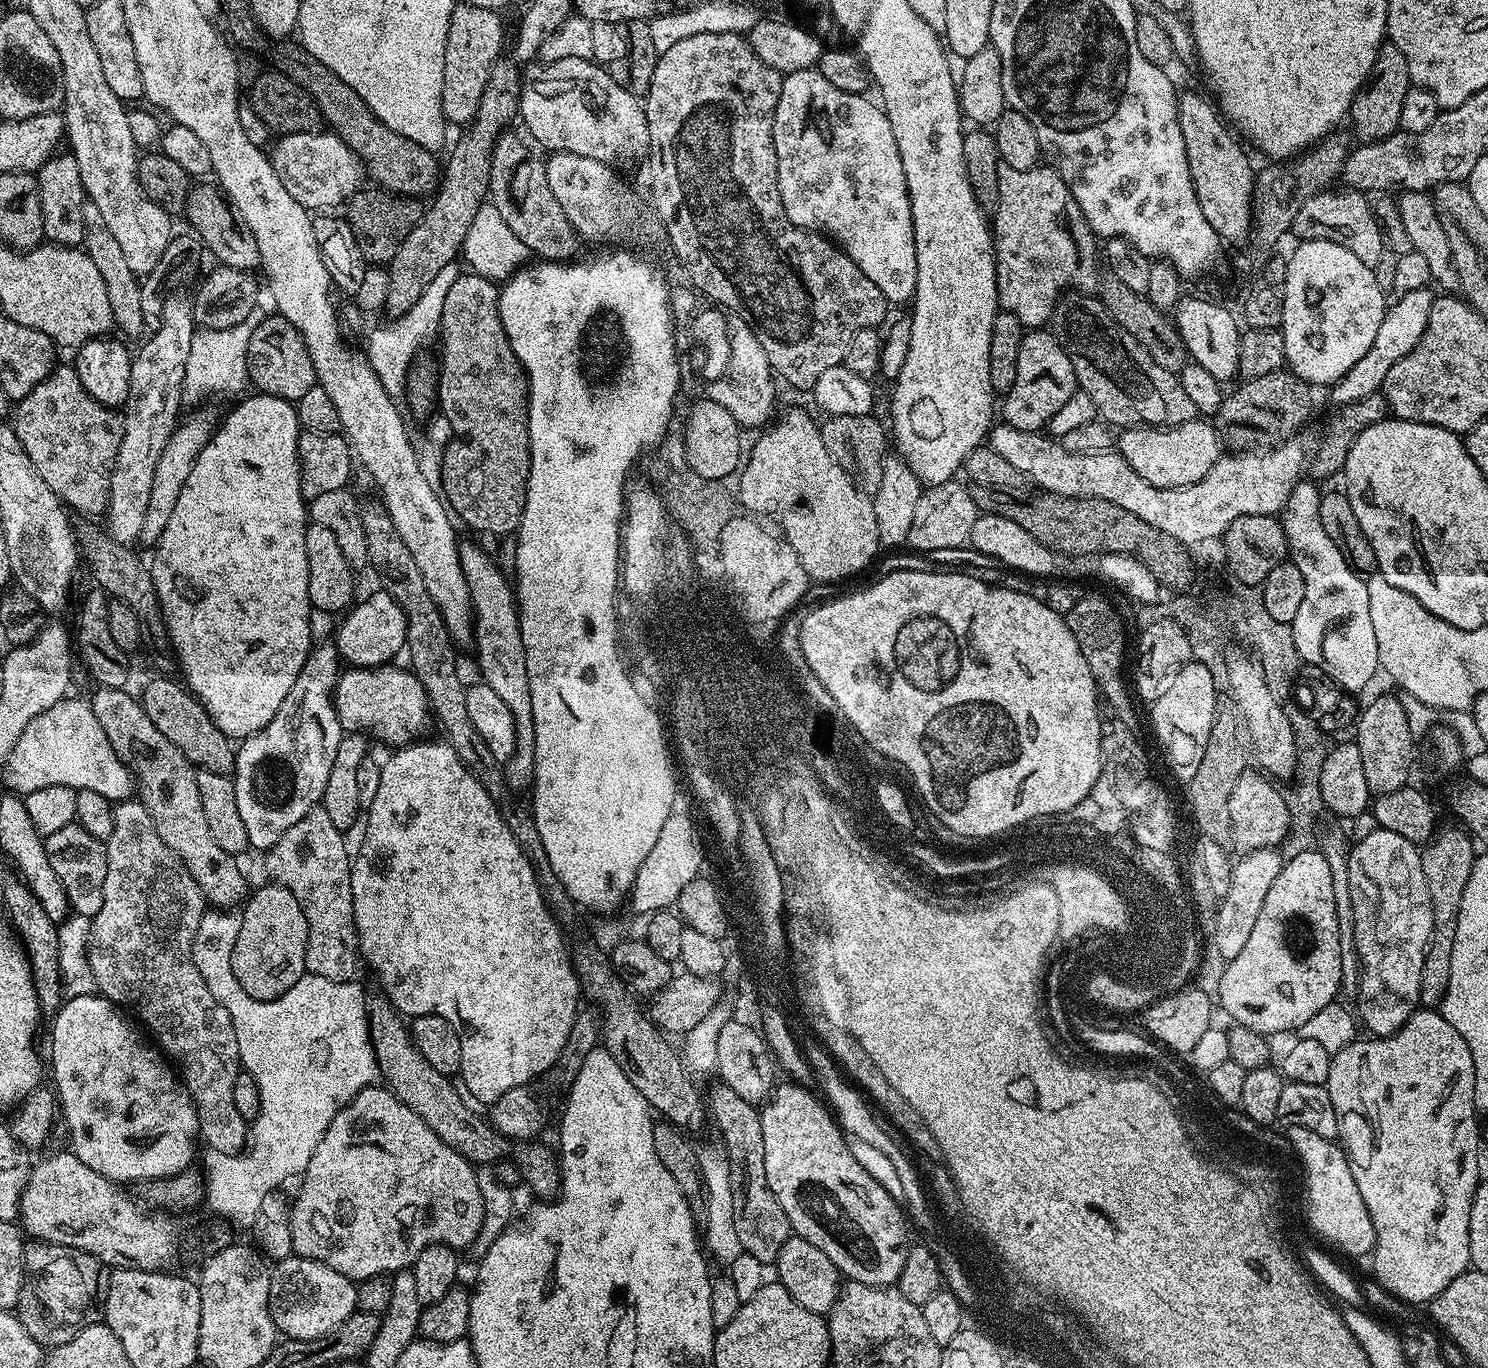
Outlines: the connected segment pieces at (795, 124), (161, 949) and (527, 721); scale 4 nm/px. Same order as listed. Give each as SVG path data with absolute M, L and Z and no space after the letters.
M807 68L797 72L789 72L780 81L780 97L778 106L772 111L772 138L774 140L774 154L778 164L778 194L782 198L784 213L790 218L794 226L804 228L808 232L817 232L827 236L841 252L847 254L852 261L882 290L884 299L889 305L907 305L916 294L916 279L918 278L918 262L916 261L916 247L914 246L914 226L910 214L910 198L906 186L906 174L902 170L902 158L898 158L898 142L894 142L894 130L888 121L883 107L879 103L871 104L869 97L864 94L850 94L846 90L838 90L838 86L826 82L826 78L816 68Z
M117 803L112 810L112 831L106 837L104 850L106 854L106 882L102 886L102 910L98 910L98 914L91 917L90 927L86 933L87 971L90 975L92 974L92 980L96 983L95 991L105 1000L111 1001L117 1006L129 1004L136 1011L137 1018L148 1027L149 1033L147 1032L147 1035L154 1041L155 1047L169 1061L176 1060L177 1065L175 1064L175 1067L178 1069L179 1079L188 1095L192 1097L192 1104L196 1108L196 1118L200 1124L199 1135L202 1137L203 1143L205 1140L208 1143L207 1147L217 1152L235 1152L243 1149L246 1144L246 1120L245 1117L240 1116L234 1106L234 1082L242 1074L238 1042L230 1014L226 1014L226 1010L222 1010L222 1006L218 1006L218 998L214 998L214 994L210 994L210 986L206 986L206 982L202 982L202 974L198 974L198 966L194 966L192 961L192 943L197 930L200 929L200 923L203 922L206 915L204 891L200 889L198 882L194 882L190 870L182 863L178 853L170 850L170 846L166 846L166 842L162 842L162 838L158 838L158 830L152 824L148 809L144 807L143 803L132 803Z
M466 542L460 544L460 569L462 574L466 578L466 584L470 590L470 596L473 604L474 615L474 645L476 644L476 652L474 652L474 659L476 664L480 668L480 679L483 683L490 686L490 690L494 690L494 694L498 694L498 698L502 698L502 702L506 702L506 707L510 709L510 714L514 714L514 730L516 731L516 749L514 754L506 762L506 777L507 787L514 790L514 788L527 789L532 783L532 771L534 770L534 750L536 749L536 743L534 742L534 714L532 713L532 707L530 706L530 678L526 674L526 650L522 646L522 630L520 629L520 614L518 611L518 600L514 595L513 585L504 577L504 572L479 548L476 544L466 544Z

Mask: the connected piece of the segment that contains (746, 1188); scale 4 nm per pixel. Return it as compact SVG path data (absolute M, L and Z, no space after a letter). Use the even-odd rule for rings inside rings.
M719 1082L713 1084L713 1088L706 1092L706 1104L710 1109L711 1121L716 1122L728 1150L726 1161L734 1196L734 1225L738 1242L743 1251L754 1254L754 1258L768 1266L775 1261L793 1231L786 1218L786 1210L778 1206L778 1198L774 1198L774 1190L770 1190L766 1182L766 1150L762 1150L760 1114L757 1105L746 1102L746 1098L730 1090L730 1086Z

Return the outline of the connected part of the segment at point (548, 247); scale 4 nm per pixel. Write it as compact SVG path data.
M504 130L496 138L489 172L491 207L502 214L502 222L518 234L529 253L537 252L540 258L567 257L564 255L568 252L568 239L574 236L574 229L547 186L544 164L532 157L531 150L524 145L525 137L521 136L515 136L512 130Z

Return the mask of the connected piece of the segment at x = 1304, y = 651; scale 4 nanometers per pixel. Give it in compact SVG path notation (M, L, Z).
M1296 484L1288 499L1288 506L1282 513L1291 563L1302 570L1302 578L1306 582L1306 595L1302 598L1298 618L1294 618L1291 624L1294 646L1305 665L1321 668L1338 687L1349 694L1357 694L1356 692L1362 691L1375 678L1380 668L1378 642L1374 638L1374 625L1370 623L1370 594L1361 573L1354 571L1346 558L1342 558L1338 546L1334 546L1334 541L1327 536L1326 529L1322 526L1322 520L1318 518L1321 495L1321 489L1316 489L1312 484Z

